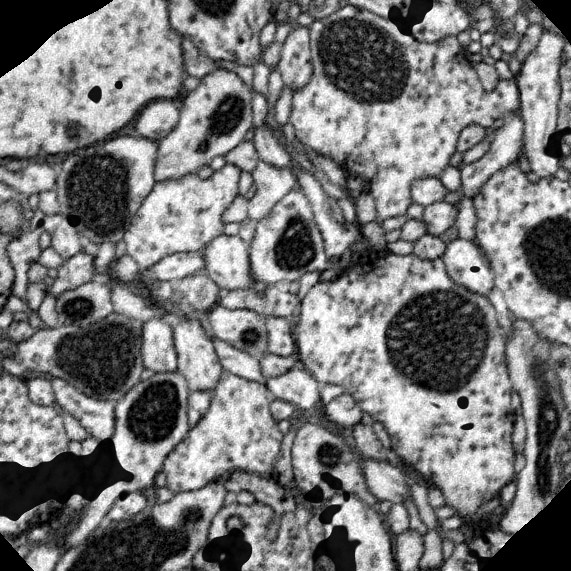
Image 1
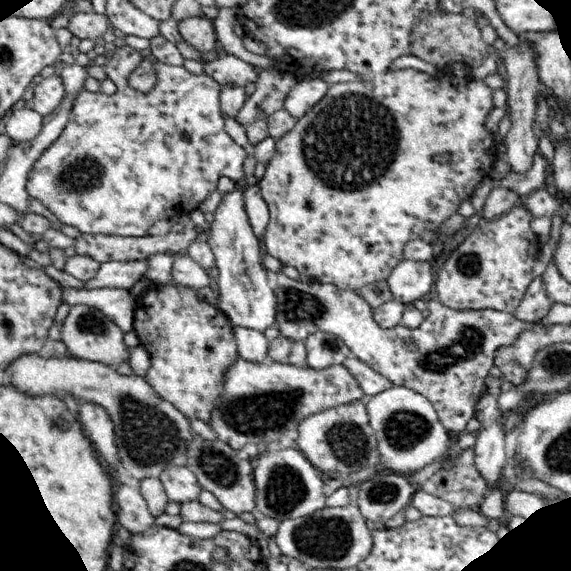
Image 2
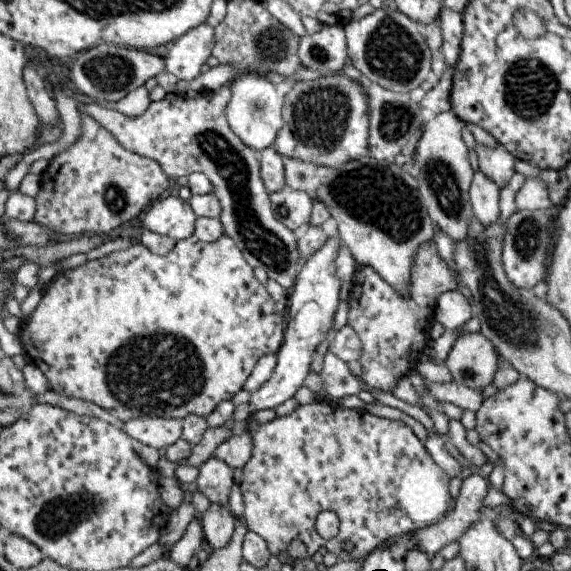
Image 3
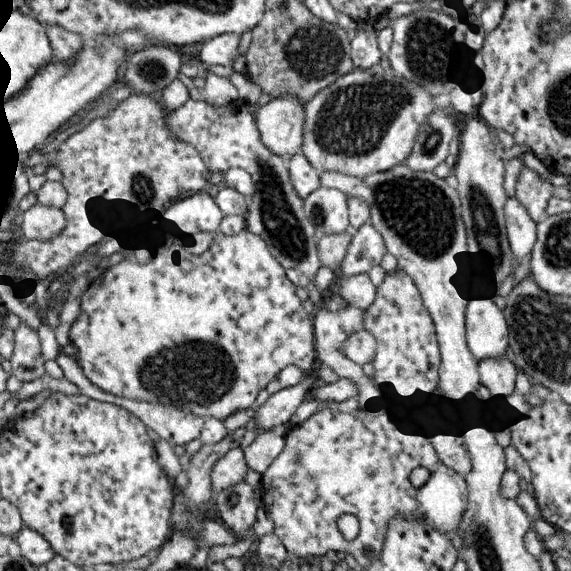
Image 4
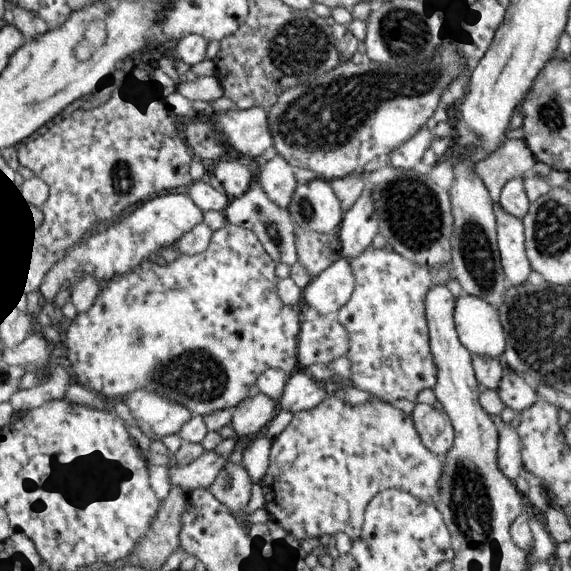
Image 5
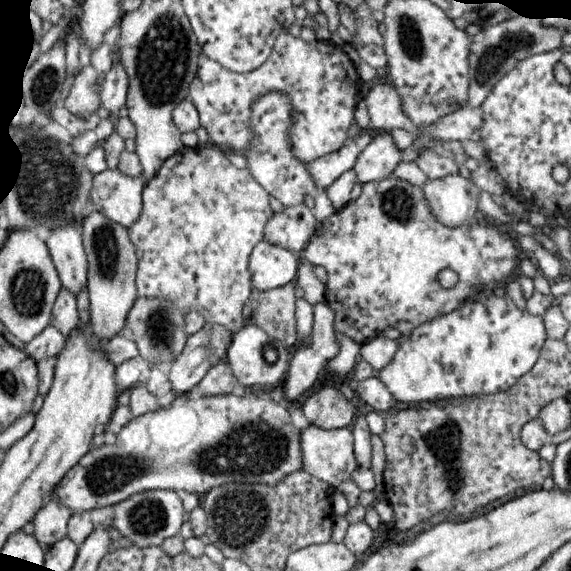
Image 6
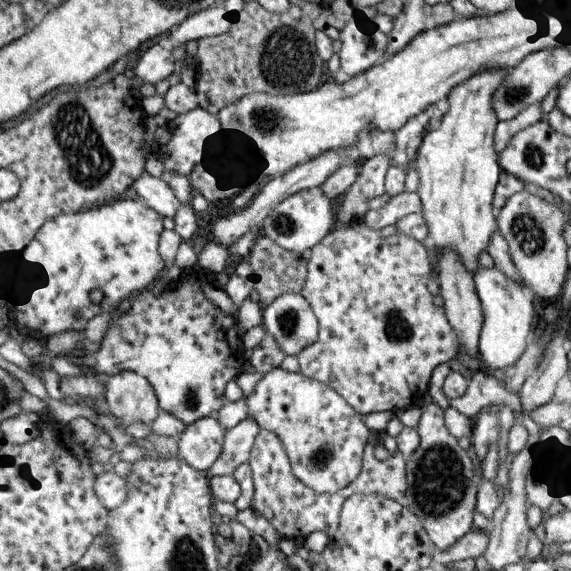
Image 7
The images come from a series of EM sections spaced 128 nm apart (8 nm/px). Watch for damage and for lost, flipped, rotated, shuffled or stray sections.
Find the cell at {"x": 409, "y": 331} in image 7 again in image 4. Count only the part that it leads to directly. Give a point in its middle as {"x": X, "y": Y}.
{"x": 409, "y": 359}

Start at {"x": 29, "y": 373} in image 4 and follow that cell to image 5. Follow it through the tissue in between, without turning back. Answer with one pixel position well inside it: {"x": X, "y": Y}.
{"x": 15, "y": 327}

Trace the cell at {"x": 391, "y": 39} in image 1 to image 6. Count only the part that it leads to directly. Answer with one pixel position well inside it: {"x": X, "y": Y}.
{"x": 319, "y": 78}

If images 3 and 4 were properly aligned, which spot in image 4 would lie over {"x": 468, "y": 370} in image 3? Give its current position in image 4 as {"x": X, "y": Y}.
{"x": 496, "y": 379}

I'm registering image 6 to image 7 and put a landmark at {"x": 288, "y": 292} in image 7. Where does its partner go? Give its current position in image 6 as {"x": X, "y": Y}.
{"x": 276, "y": 286}

